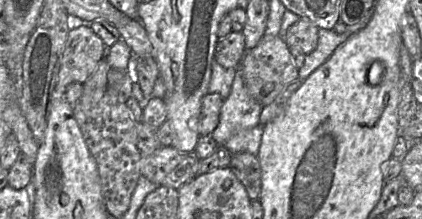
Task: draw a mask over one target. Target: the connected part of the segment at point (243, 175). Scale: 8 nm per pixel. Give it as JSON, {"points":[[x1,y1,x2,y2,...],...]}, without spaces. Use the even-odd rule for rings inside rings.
{"points":[[239,152,231,156,229,168,243,184,251,200,258,200,261,192,261,168,257,156]]}

